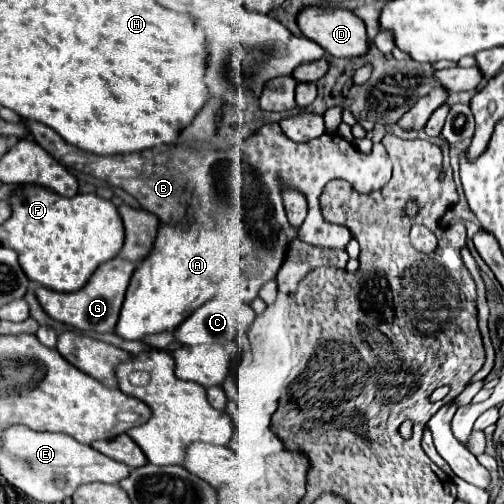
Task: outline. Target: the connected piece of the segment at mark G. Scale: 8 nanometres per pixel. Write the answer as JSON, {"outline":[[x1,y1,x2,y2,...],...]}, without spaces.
{"outline":[[121,256,111,258,107,262,101,264,101,268,95,270,95,274,87,280,87,284,71,294,63,294,63,292,55,292,49,290,45,286,35,288,35,296,39,300,39,304,43,306,43,310,53,318,59,320,63,324,75,326,79,330,95,330,95,332,113,332,115,324,119,320,119,312,123,306,123,298,125,298,125,290,129,286,131,274,135,270,135,264,129,260,123,260]]}

